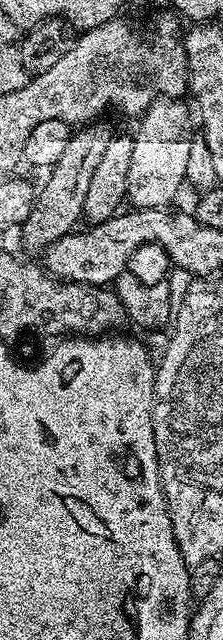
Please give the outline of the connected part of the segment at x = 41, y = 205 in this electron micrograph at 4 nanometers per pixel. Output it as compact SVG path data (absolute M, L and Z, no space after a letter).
M88 123L73 132L66 152L62 154L62 159L58 159L58 163L53 165L47 174L49 177L44 190L41 188L37 192L34 207L30 215L26 215L26 223L18 230L21 243L30 252L36 255L43 254L45 249L58 243L58 239L73 232L79 226L76 224L81 224L90 179L94 176L94 171L98 168L98 163L102 160L102 155L106 152L106 147L114 135L114 129L100 124L104 123Z

